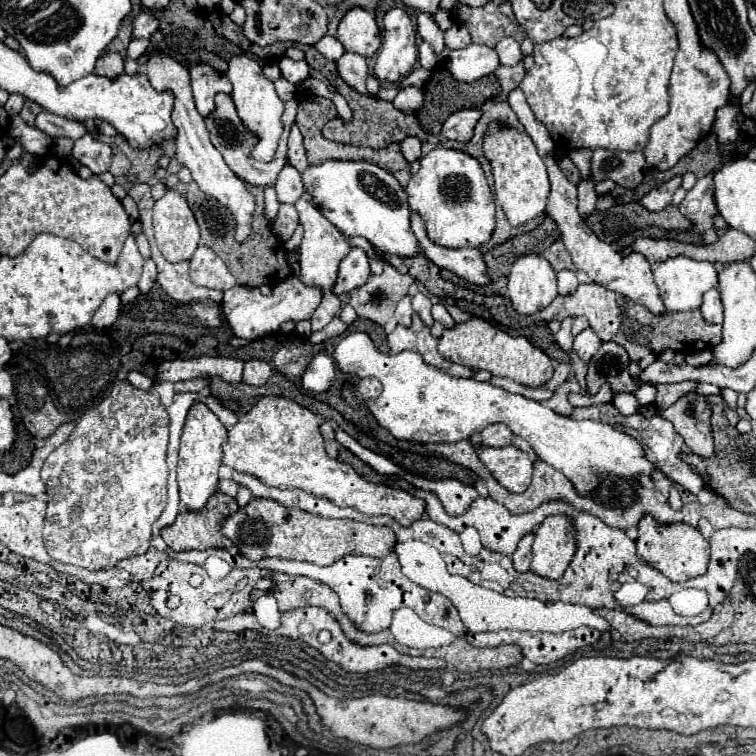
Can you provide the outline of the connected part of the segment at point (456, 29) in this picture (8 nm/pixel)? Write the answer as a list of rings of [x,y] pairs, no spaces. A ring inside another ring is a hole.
[[[455,23],[451,29],[445,31],[445,45],[449,49],[463,49],[469,43],[471,43],[471,35],[467,27],[459,27],[459,23]]]

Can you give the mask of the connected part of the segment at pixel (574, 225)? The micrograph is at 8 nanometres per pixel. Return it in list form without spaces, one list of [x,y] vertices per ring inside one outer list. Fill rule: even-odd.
[[[551,155],[545,157],[545,165],[547,165],[549,181],[551,181],[551,195],[549,195],[549,201],[547,201],[545,215],[549,215],[557,223],[557,227],[561,231],[561,241],[565,243],[575,267],[579,271],[585,271],[595,283],[599,283],[599,285],[603,285],[603,287],[607,287],[611,291],[617,291],[617,293],[629,297],[635,303],[641,303],[651,313],[655,313],[655,315],[665,313],[665,307],[663,307],[663,301],[659,299],[659,289],[653,283],[651,265],[647,263],[647,259],[641,253],[625,255],[621,251],[615,251],[611,245],[603,243],[583,223],[583,219],[577,213],[577,187],[563,175],[563,171],[559,169],[557,161]]]

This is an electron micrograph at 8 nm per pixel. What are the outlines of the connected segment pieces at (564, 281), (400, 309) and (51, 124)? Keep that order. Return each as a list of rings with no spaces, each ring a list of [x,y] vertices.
[[[569,269],[559,271],[557,273],[557,285],[559,285],[559,295],[571,295],[579,285],[575,271],[569,271]]]
[[[403,297],[399,303],[397,303],[397,309],[395,309],[395,319],[399,325],[403,327],[409,327],[411,325],[411,299],[409,297]]]
[[[41,111],[37,117],[35,117],[35,127],[41,129],[43,133],[47,133],[51,139],[57,139],[57,137],[69,137],[69,139],[79,139],[87,133],[85,125],[79,123],[79,121],[71,121],[71,119],[65,119],[65,117],[59,117],[59,115],[53,115],[49,111]]]

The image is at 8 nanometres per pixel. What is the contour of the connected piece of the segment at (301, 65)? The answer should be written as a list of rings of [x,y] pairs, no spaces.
[[[285,55],[279,59],[279,69],[281,69],[281,75],[291,83],[299,83],[309,77],[309,65],[305,61],[293,61]]]

